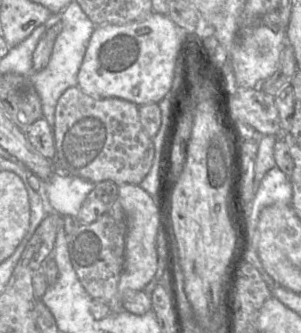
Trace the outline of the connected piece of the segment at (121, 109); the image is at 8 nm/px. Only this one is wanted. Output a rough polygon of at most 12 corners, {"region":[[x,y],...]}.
{"region":[[76,86],[54,118],[55,173],[139,185],[154,158],[136,104]]}

